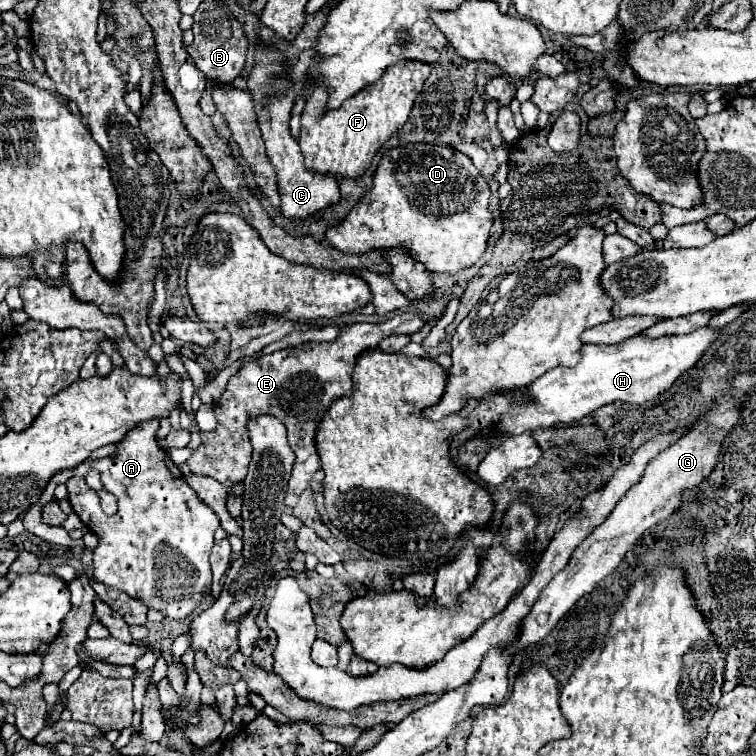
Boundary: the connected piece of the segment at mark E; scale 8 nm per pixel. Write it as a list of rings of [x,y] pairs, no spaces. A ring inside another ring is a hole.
[[[405,312],[393,316],[387,322],[379,324],[351,324],[347,326],[333,342],[309,342],[299,344],[295,348],[277,350],[269,356],[261,356],[259,360],[247,362],[241,366],[237,374],[229,378],[229,384],[213,406],[215,416],[219,420],[215,432],[203,432],[201,446],[195,454],[187,460],[187,466],[193,474],[215,478],[227,490],[226,506],[235,519],[241,515],[243,496],[234,496],[231,488],[233,484],[241,482],[247,474],[249,466],[249,436],[247,436],[247,422],[253,416],[269,414],[279,418],[285,426],[291,428],[291,450],[295,452],[293,476],[289,484],[289,508],[293,508],[301,496],[301,492],[309,486],[313,474],[321,468],[319,454],[315,448],[315,432],[325,416],[325,410],[337,400],[345,398],[353,392],[351,374],[355,368],[355,360],[361,352],[369,348],[377,348],[379,342],[391,334],[415,334],[425,326],[425,318],[415,312]]]

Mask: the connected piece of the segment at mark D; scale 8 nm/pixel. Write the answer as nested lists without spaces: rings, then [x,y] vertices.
[[[397,146],[383,154],[373,178],[373,188],[361,198],[357,206],[353,206],[353,210],[339,226],[327,232],[327,240],[333,248],[345,254],[365,254],[371,250],[401,248],[409,256],[413,256],[413,260],[421,262],[429,272],[457,274],[459,270],[471,268],[487,248],[489,230],[493,226],[489,196],[489,184],[465,154],[449,146]]]

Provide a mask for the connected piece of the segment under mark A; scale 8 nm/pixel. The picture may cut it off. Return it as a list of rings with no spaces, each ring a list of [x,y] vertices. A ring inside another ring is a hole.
[[[159,418],[155,422],[141,422],[125,438],[121,444],[117,444],[117,450],[101,458],[97,462],[83,462],[73,472],[75,476],[67,482],[69,488],[69,502],[81,522],[99,536],[99,544],[93,552],[93,578],[95,582],[103,582],[107,586],[119,588],[127,592],[131,598],[137,598],[145,602],[147,608],[161,610],[167,618],[181,620],[191,616],[199,604],[205,600],[203,588],[211,586],[211,564],[209,554],[213,548],[213,534],[219,528],[219,518],[215,512],[197,498],[197,494],[189,488],[189,484],[183,480],[181,470],[171,462],[169,454],[159,448],[157,444],[157,430],[159,430]],[[87,470],[99,470],[103,486],[117,496],[119,500],[119,512],[115,516],[107,516],[99,506],[99,496],[95,490],[91,490],[85,484]]]

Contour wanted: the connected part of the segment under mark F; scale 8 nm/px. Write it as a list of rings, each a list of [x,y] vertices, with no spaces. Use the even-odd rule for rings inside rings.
[[[399,62],[387,68],[377,84],[363,88],[337,110],[323,112],[323,102],[311,102],[309,98],[301,116],[299,136],[301,154],[309,172],[345,178],[363,176],[383,142],[387,142],[407,122],[411,106],[421,92],[429,70],[431,66],[421,62]]]

